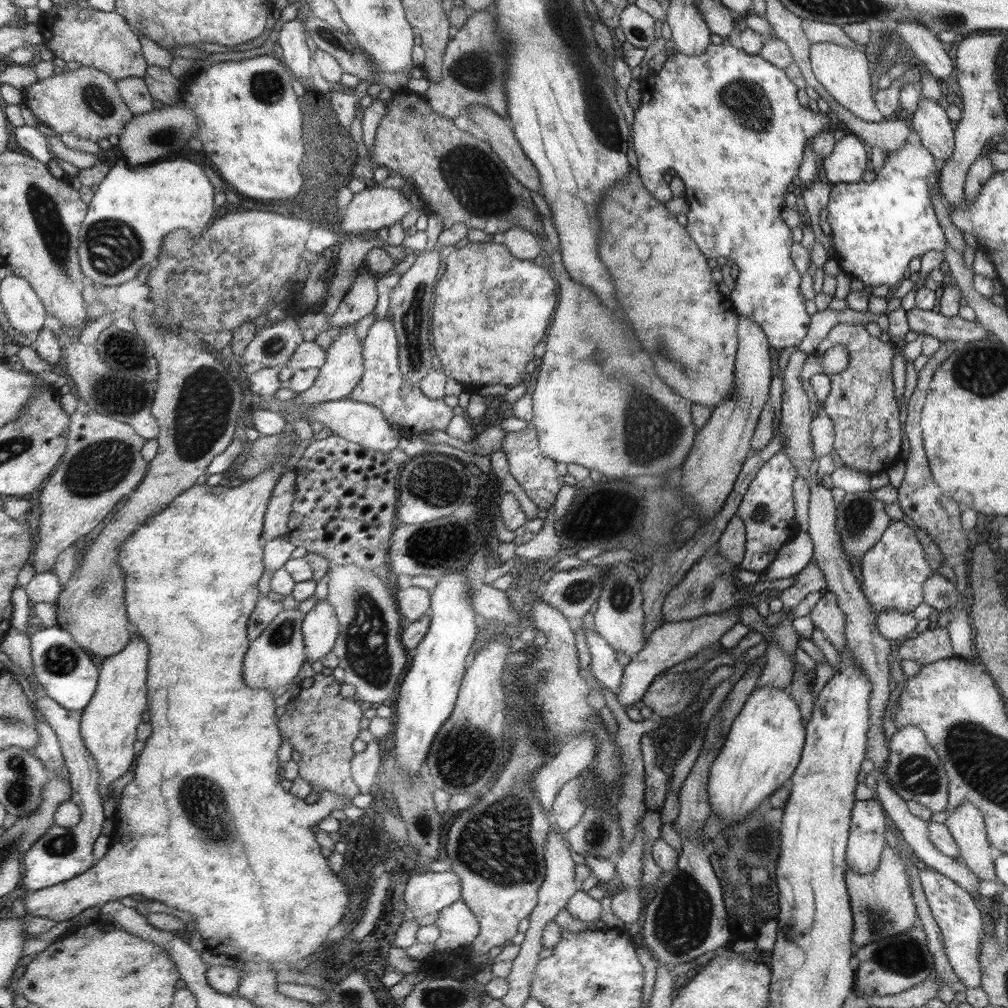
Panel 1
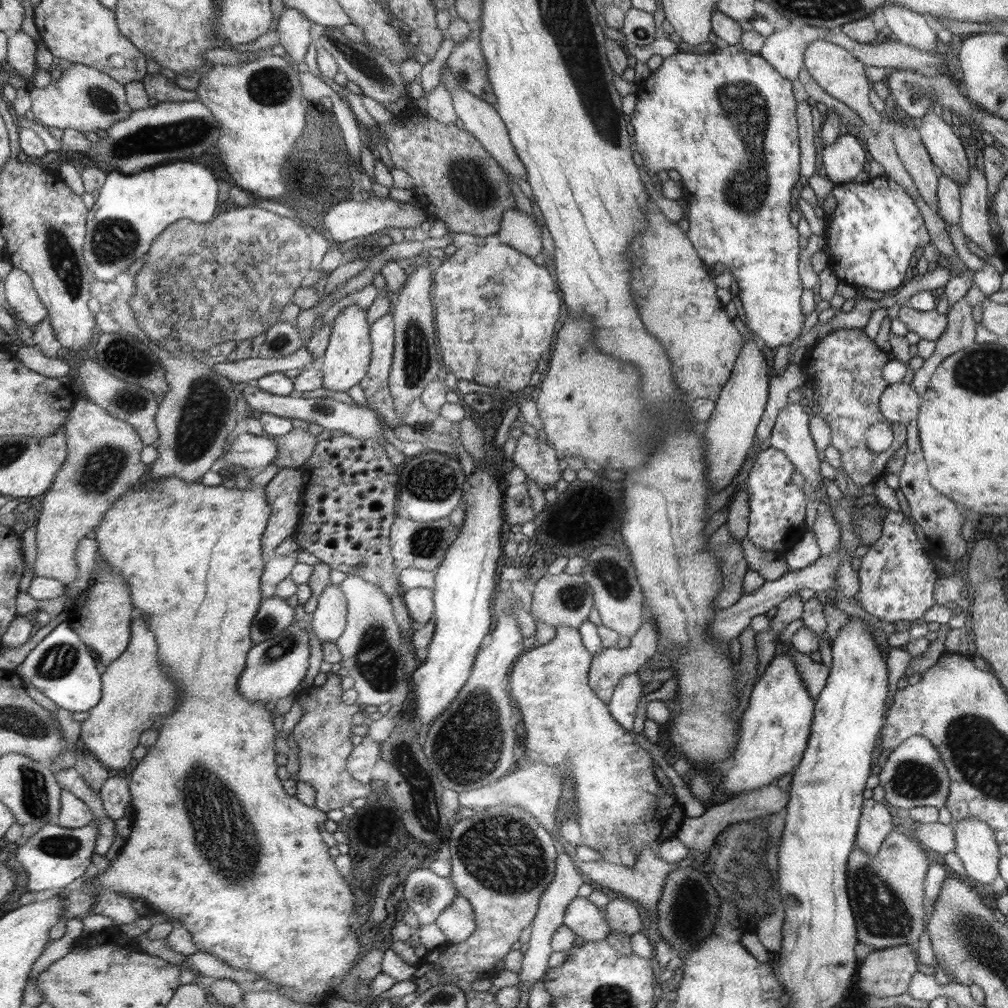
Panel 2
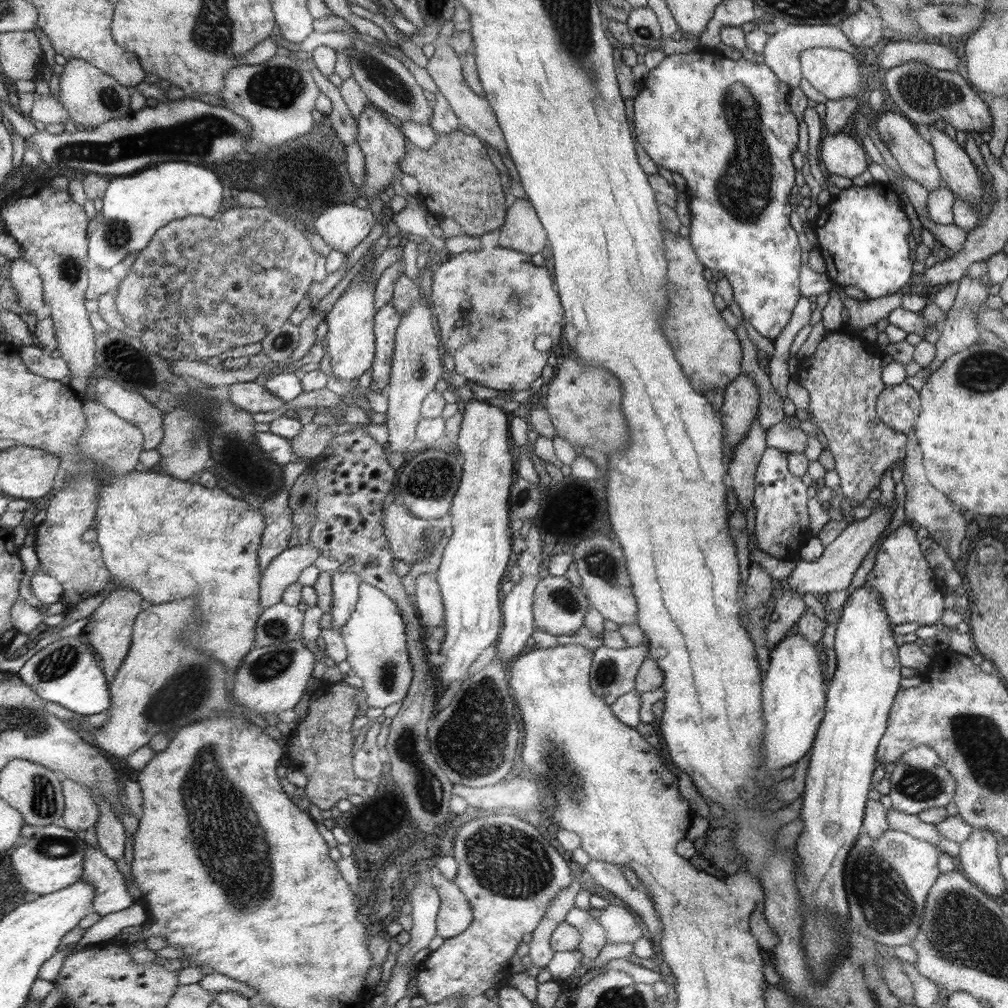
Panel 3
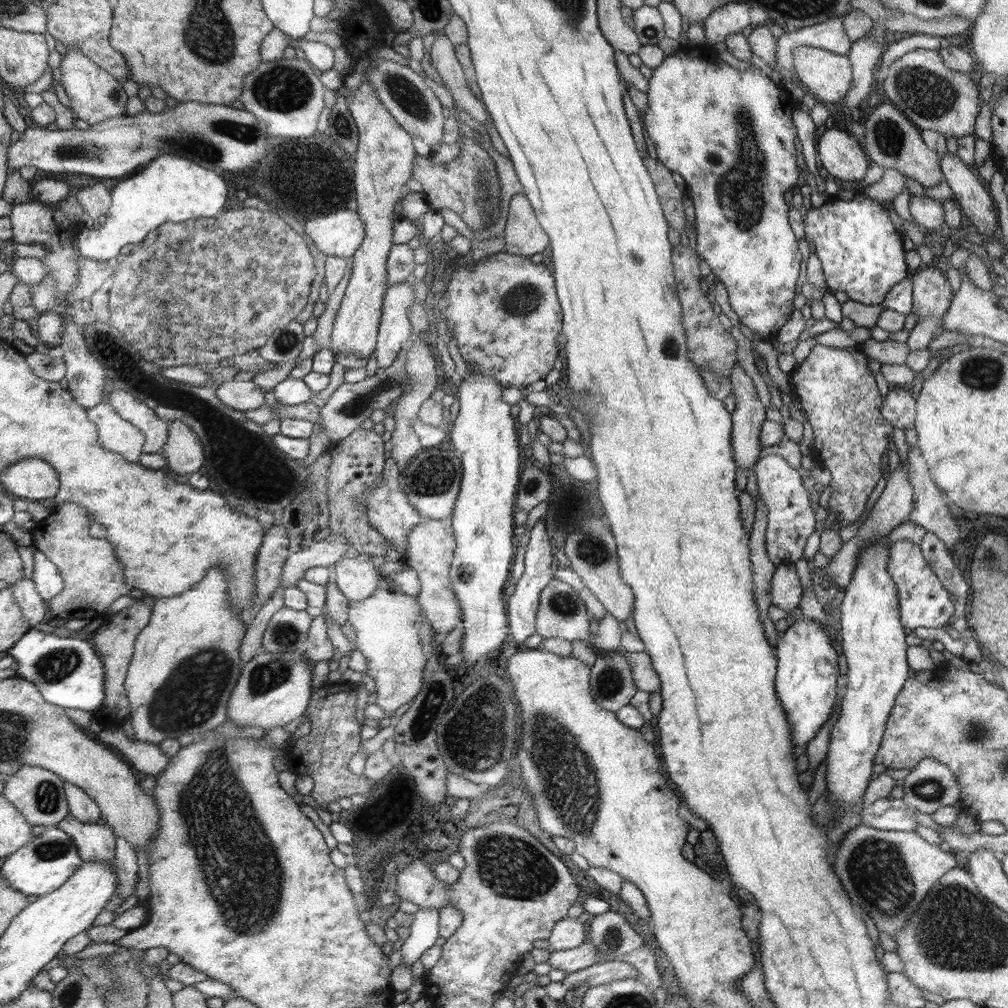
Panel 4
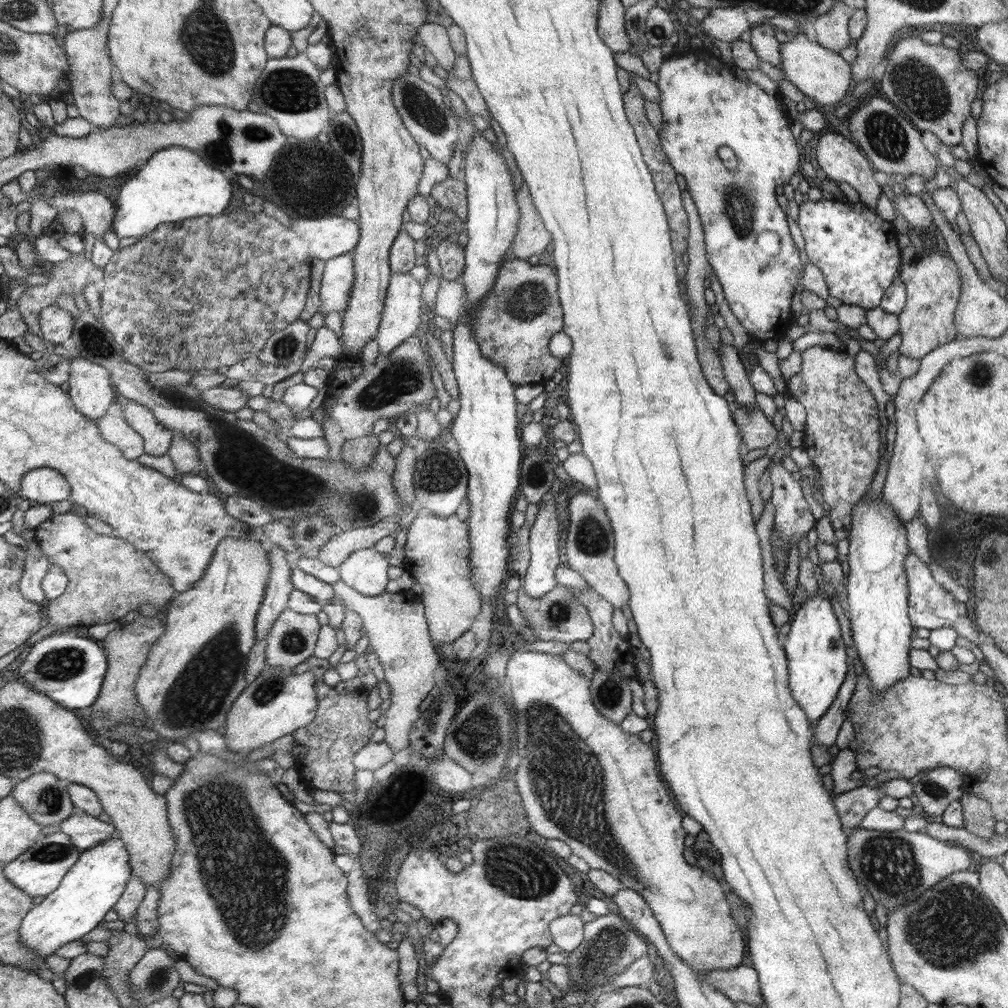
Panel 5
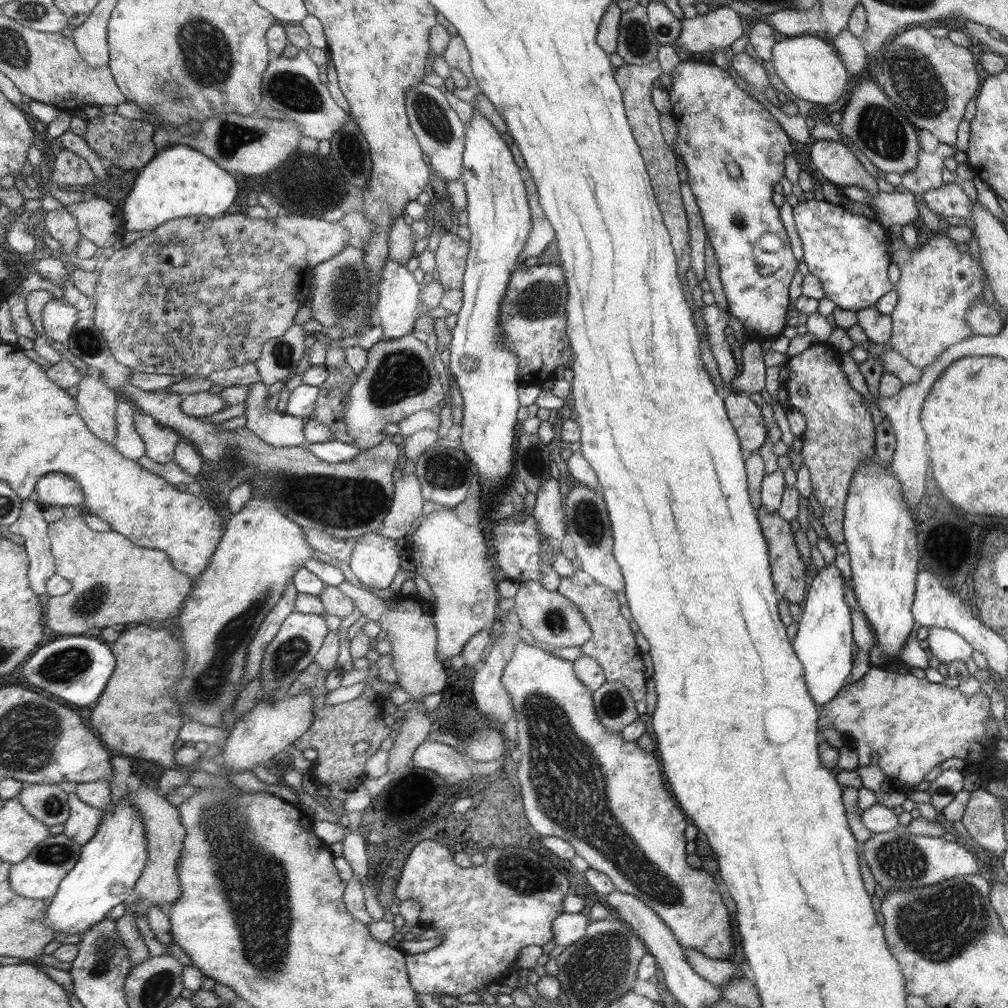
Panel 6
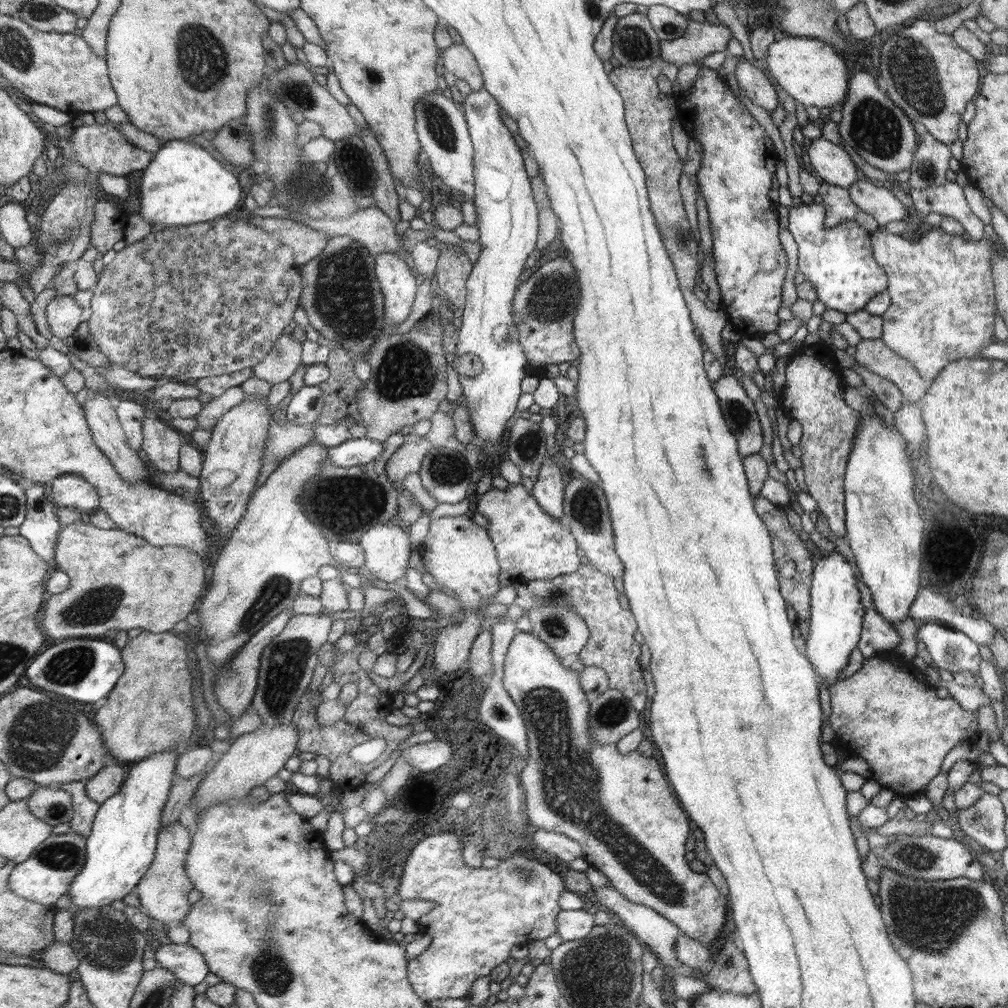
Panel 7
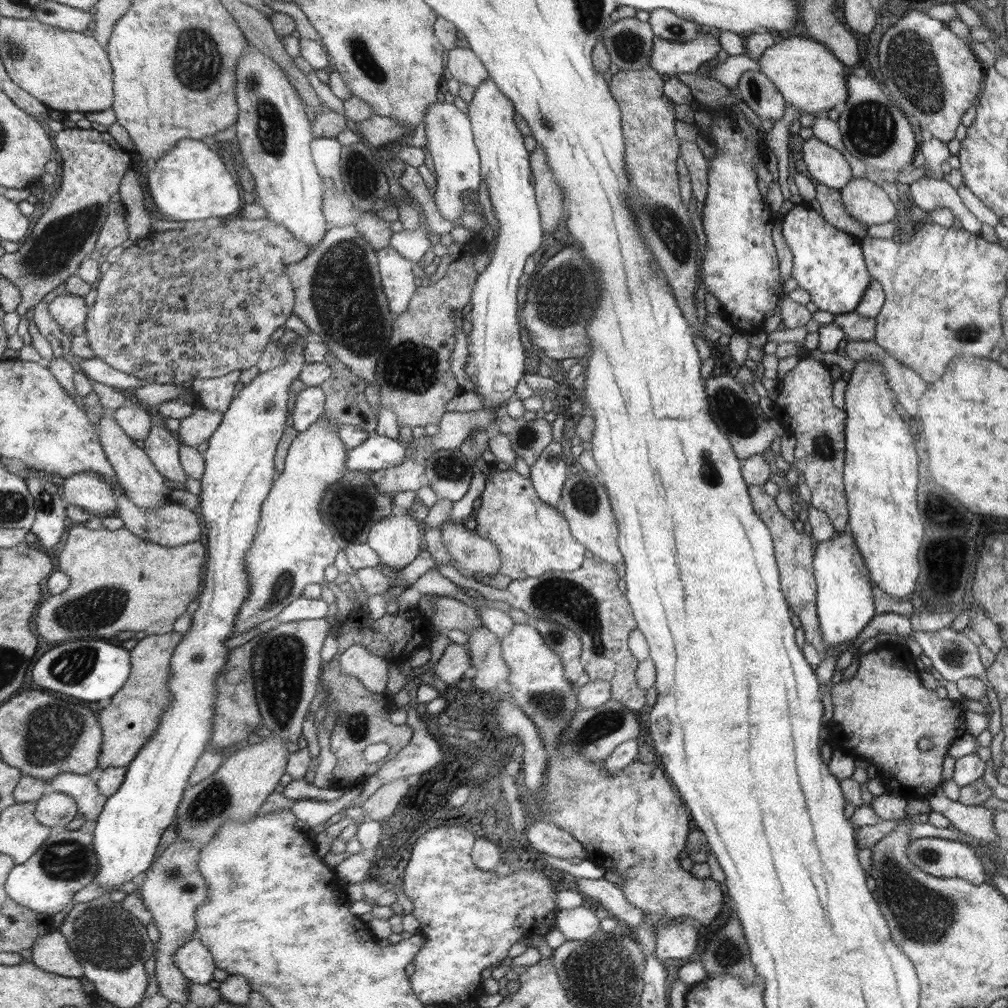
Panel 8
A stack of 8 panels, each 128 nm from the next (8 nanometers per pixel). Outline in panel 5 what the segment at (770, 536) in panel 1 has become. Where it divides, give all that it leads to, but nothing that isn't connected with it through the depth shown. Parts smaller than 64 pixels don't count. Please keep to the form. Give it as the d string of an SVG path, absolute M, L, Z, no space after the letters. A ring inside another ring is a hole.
M771 462L764 470L764 474L766 472L770 472L773 490L771 502L776 511L772 533L781 534L785 549L789 551L793 536L799 542L802 535L812 530L814 516L810 512L808 502L802 496L800 484L794 482L792 473L782 468L782 462Z

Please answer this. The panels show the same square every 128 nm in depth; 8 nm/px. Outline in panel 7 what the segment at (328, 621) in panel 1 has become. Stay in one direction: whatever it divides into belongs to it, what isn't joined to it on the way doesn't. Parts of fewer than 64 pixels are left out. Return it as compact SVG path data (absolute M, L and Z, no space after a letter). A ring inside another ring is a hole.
M394 522L390 524L377 524L370 528L360 539L361 547L365 550L366 561L362 565L362 569L368 570L372 576L376 576L378 580L394 583L404 580L408 569L408 561L410 554L415 549L411 543L407 530Z

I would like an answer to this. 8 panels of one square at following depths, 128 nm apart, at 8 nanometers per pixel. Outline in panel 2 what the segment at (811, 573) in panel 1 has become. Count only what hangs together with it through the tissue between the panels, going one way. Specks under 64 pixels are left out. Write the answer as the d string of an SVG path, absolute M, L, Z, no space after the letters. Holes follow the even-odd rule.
M798 593L790 595L777 606L777 613L771 619L769 631L759 632L756 635L759 665L755 684L781 648L777 640L779 634L783 634L785 628L793 620L800 620L802 618L802 606L803 602Z

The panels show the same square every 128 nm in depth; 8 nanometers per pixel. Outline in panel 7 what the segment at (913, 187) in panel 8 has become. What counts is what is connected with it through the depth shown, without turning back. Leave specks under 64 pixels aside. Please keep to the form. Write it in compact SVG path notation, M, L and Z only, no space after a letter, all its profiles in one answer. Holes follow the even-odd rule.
M946 181L940 186L911 188L913 210L921 214L936 212L942 216L955 218L964 227L965 237L972 240L986 238L984 223L978 219L964 198L964 191L956 182Z

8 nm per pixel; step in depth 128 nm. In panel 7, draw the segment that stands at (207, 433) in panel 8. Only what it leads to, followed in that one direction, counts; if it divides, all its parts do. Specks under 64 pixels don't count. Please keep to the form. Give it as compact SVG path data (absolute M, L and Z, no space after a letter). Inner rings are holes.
M239 386L229 388L222 396L212 399L195 416L199 430L212 430L218 421L237 404L243 401L245 392Z

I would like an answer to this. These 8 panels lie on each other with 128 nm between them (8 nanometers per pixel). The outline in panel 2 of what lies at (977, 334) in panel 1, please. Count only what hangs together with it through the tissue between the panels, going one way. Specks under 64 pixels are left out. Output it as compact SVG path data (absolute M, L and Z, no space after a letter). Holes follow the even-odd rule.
M909 304L901 306L897 316L907 327L910 333L916 333L921 339L936 342L943 335L947 327L947 315L940 314L936 309L926 312L914 310Z

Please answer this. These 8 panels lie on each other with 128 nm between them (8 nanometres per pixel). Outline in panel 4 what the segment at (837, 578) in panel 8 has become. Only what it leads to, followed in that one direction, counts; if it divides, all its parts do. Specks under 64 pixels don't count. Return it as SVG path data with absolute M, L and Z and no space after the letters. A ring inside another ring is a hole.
M801 617L789 626L788 629L780 633L776 648L779 668L777 668L776 690L777 697L781 700L785 711L786 718L790 722L790 728L793 728L793 743L798 746L808 744L818 734L825 724L831 719L834 711L836 698L836 680L838 680L838 652L832 646L832 638L828 632L820 626L818 621L810 617Z

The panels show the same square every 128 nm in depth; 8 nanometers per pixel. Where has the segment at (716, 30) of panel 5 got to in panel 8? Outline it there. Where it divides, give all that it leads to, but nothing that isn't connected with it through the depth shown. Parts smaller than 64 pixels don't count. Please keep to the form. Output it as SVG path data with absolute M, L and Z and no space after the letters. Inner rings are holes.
M699 32L694 40L669 41L654 35L649 66L659 74L698 73L704 66L714 64L721 44L710 33Z

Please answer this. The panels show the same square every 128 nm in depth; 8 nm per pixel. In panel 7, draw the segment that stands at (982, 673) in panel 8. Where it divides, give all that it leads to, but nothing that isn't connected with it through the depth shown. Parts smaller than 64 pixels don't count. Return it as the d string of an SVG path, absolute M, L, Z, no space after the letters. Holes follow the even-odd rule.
M864 608L864 618L862 618L862 634L858 641L858 648L863 654L863 658L872 658L876 654L894 654L901 644L899 632L885 621L885 618L872 608ZM920 624L915 634L917 642L924 642L934 664L952 674L971 672L979 674L983 661L978 646L969 636L946 627L944 624Z

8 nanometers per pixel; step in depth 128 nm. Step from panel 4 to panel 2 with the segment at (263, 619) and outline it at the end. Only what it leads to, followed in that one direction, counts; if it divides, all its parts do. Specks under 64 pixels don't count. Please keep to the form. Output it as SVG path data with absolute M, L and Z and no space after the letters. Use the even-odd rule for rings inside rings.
M296 549L287 555L271 555L267 568L264 568L263 580L261 581L261 598L266 600L276 594L277 586L290 577L294 565L298 564L298 553Z

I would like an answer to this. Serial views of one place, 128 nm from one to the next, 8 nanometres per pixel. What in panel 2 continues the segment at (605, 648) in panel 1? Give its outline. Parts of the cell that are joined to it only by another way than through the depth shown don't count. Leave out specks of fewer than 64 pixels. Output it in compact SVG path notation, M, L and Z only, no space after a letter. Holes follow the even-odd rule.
M627 674L616 686L609 708L614 717L625 729L630 732L634 728L638 700L641 698L643 684L638 674Z

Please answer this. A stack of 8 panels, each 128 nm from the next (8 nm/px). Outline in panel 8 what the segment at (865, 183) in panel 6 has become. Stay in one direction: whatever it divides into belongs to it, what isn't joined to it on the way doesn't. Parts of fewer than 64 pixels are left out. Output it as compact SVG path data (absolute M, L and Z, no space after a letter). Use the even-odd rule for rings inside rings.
M816 137L804 141L802 156L808 174L817 184L839 191L854 178L851 165L843 153Z

